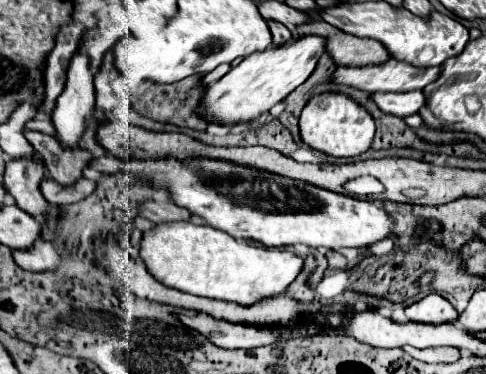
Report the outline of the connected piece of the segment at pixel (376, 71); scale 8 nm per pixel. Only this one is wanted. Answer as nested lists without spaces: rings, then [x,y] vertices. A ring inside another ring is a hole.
[[[390,58],[376,66],[338,66],[332,74],[334,84],[352,86],[364,92],[410,92],[422,90],[436,80],[440,68],[416,68],[408,62]]]

